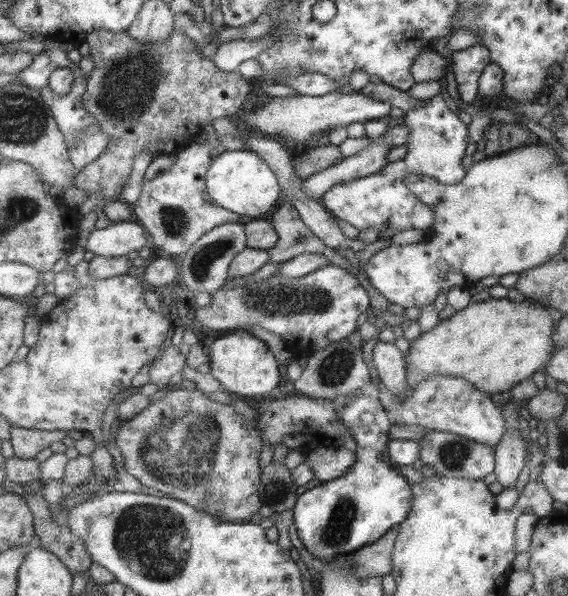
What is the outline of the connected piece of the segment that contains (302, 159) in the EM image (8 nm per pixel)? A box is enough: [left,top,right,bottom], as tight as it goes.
[295,145,343,180]

